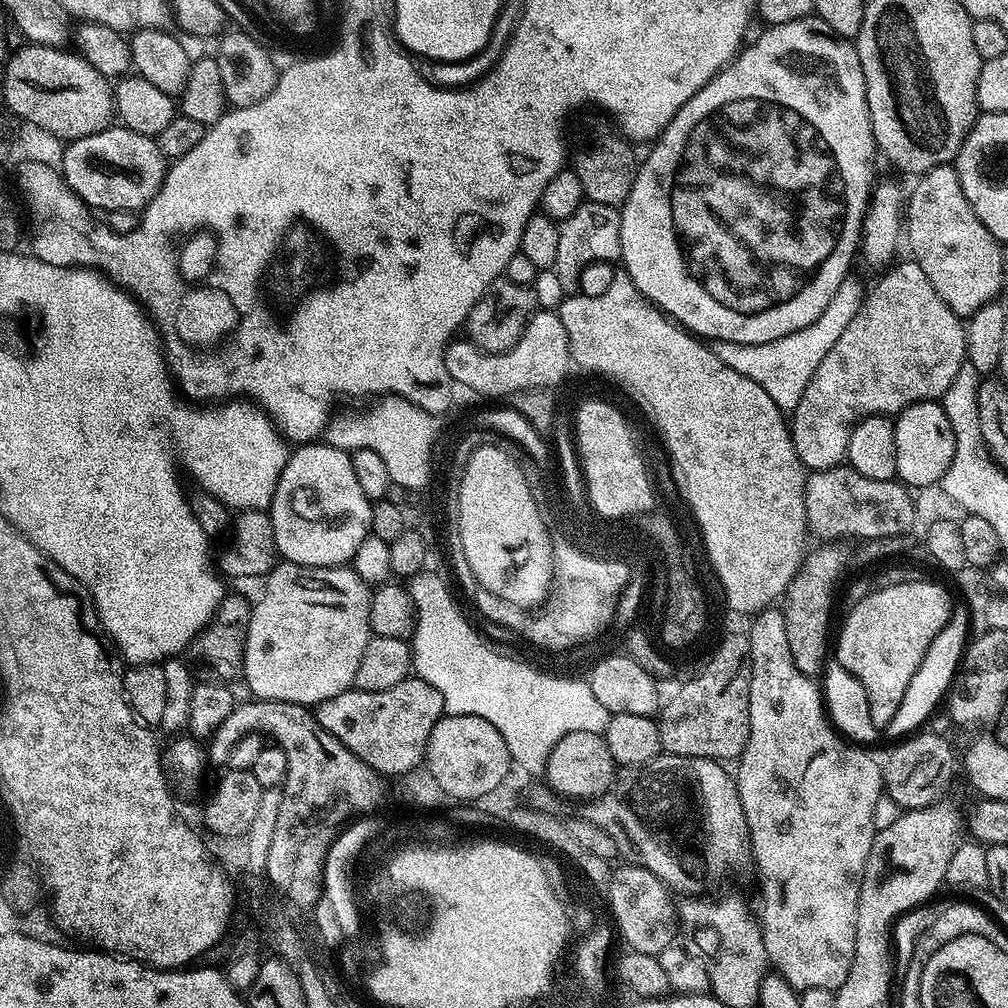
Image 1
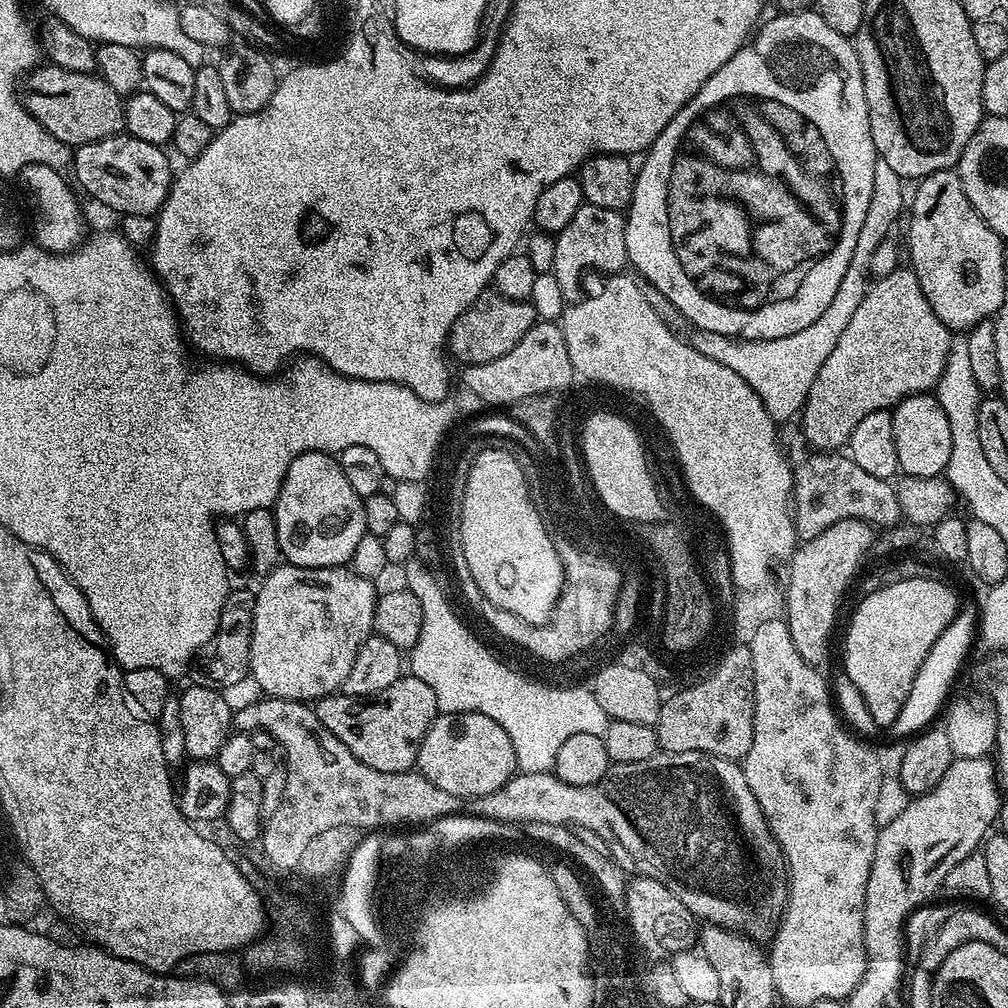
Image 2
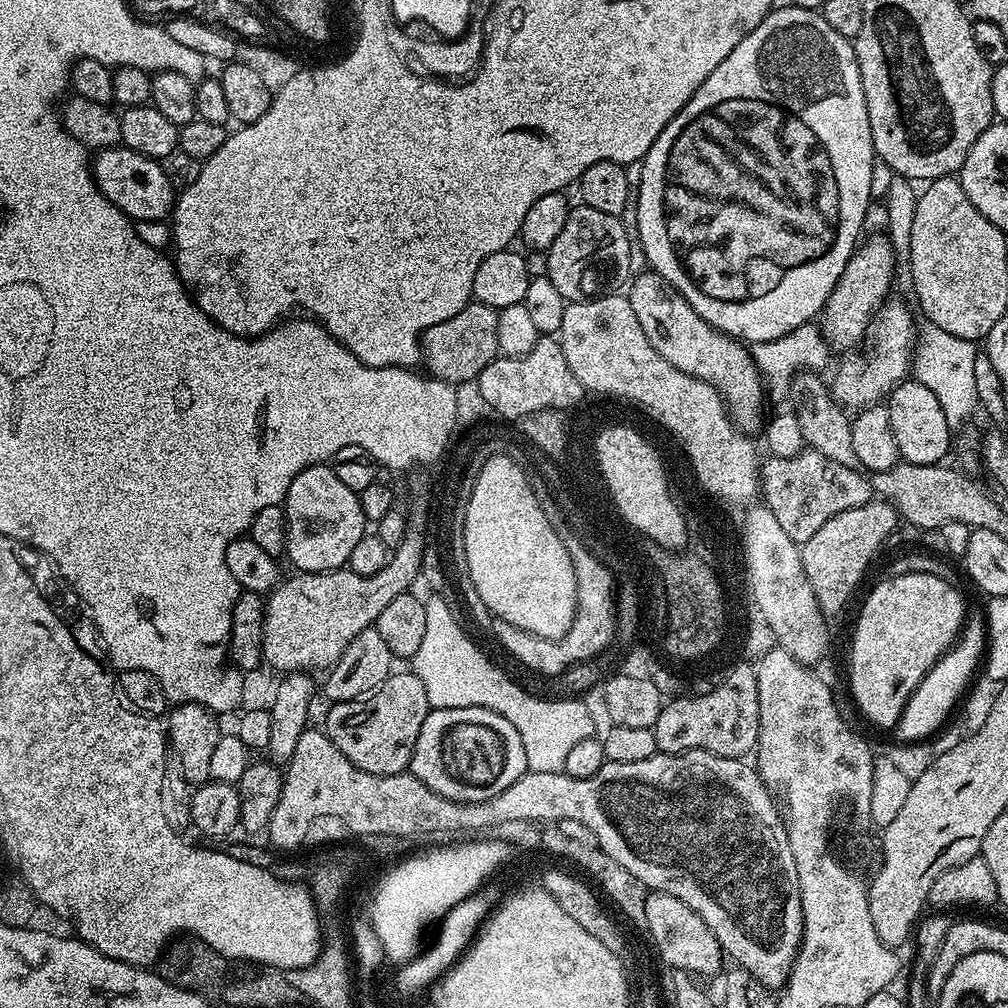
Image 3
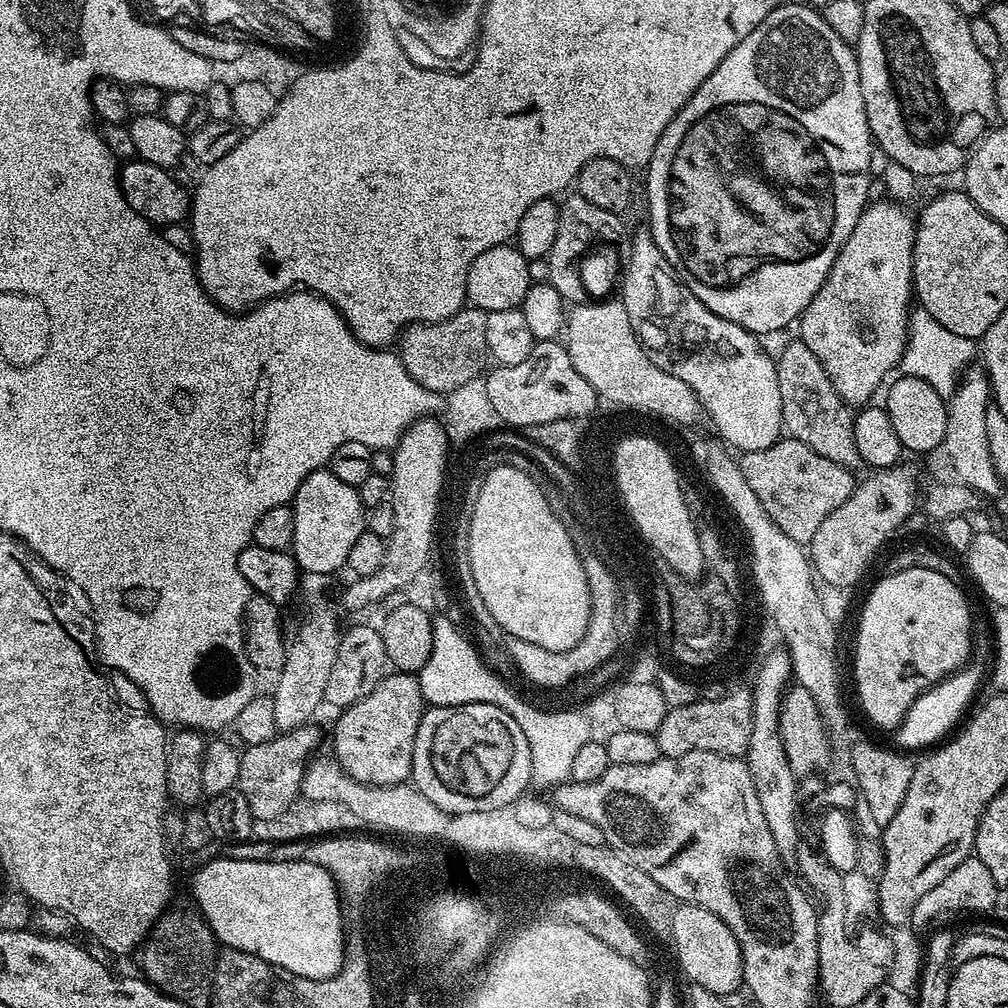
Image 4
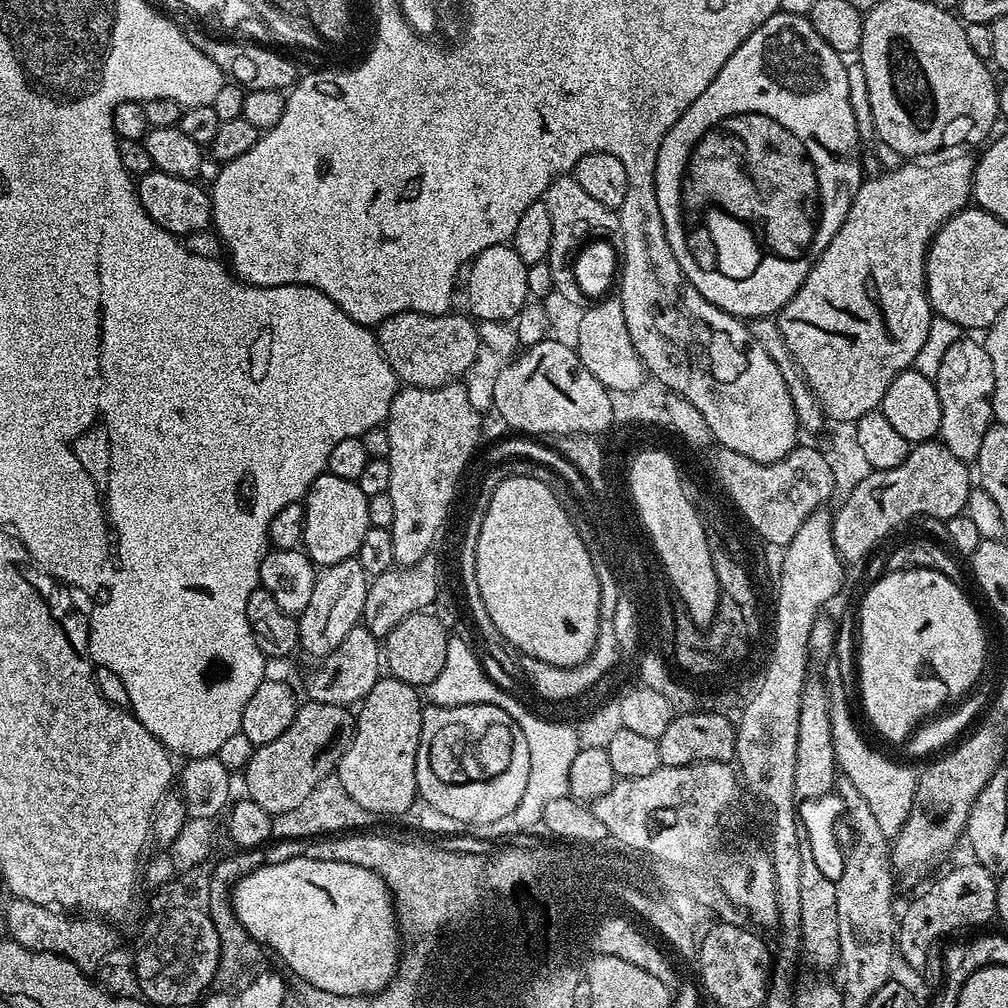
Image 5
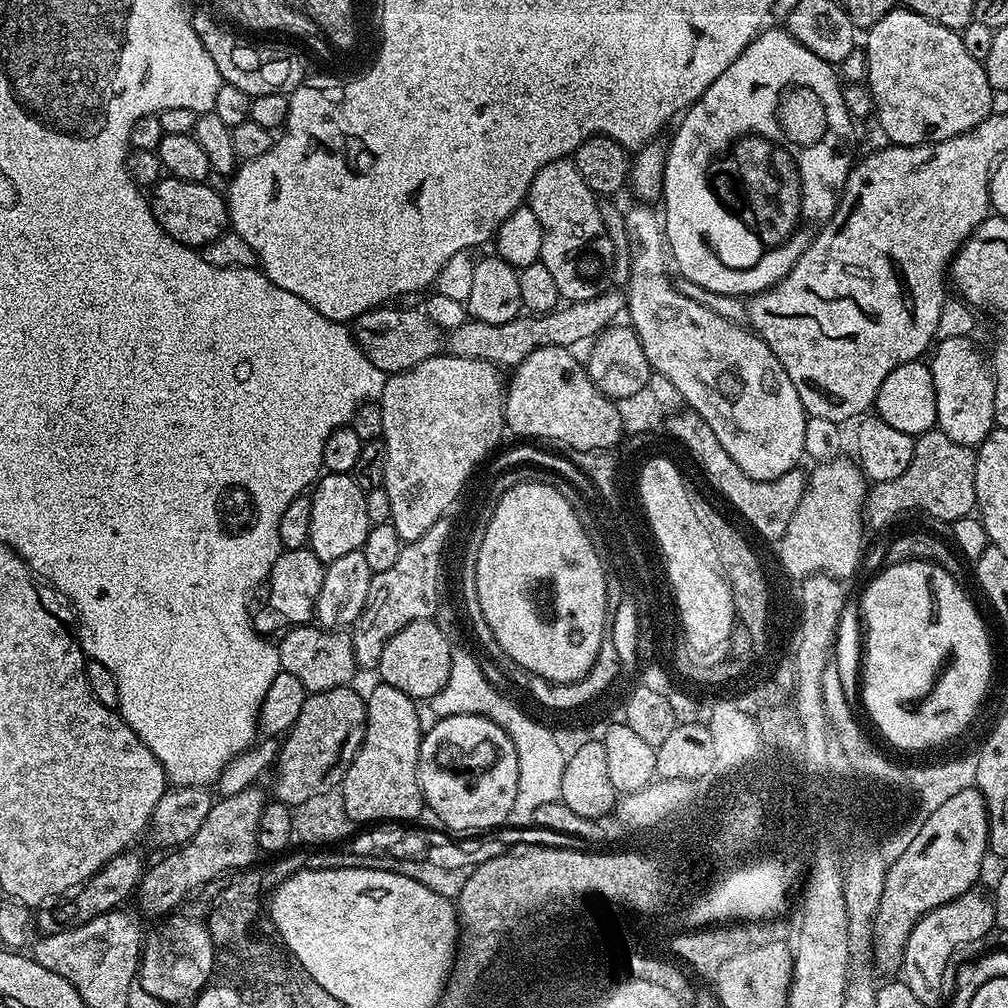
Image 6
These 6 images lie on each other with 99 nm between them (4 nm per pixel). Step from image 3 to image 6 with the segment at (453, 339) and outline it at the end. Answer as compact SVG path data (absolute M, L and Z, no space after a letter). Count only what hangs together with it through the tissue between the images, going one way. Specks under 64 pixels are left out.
M396 306L371 308L368 312L357 316L350 328L352 335L356 338L357 346L370 358L370 362L374 362L374 366L378 366L380 373L395 374L405 372L414 366L418 366L418 362L426 362L426 358L441 355L442 334L440 338L440 328L426 313L419 312L416 308L392 307Z

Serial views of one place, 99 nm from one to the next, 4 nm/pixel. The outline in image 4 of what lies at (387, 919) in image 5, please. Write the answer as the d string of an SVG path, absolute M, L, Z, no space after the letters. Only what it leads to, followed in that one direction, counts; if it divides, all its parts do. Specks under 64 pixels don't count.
M217 858L204 867L197 867L194 874L196 877L192 880L192 896L196 899L195 907L224 948L249 952L274 966L311 980L336 976L344 965L345 918L341 911L340 890L335 878L326 869L318 868L307 860Z

